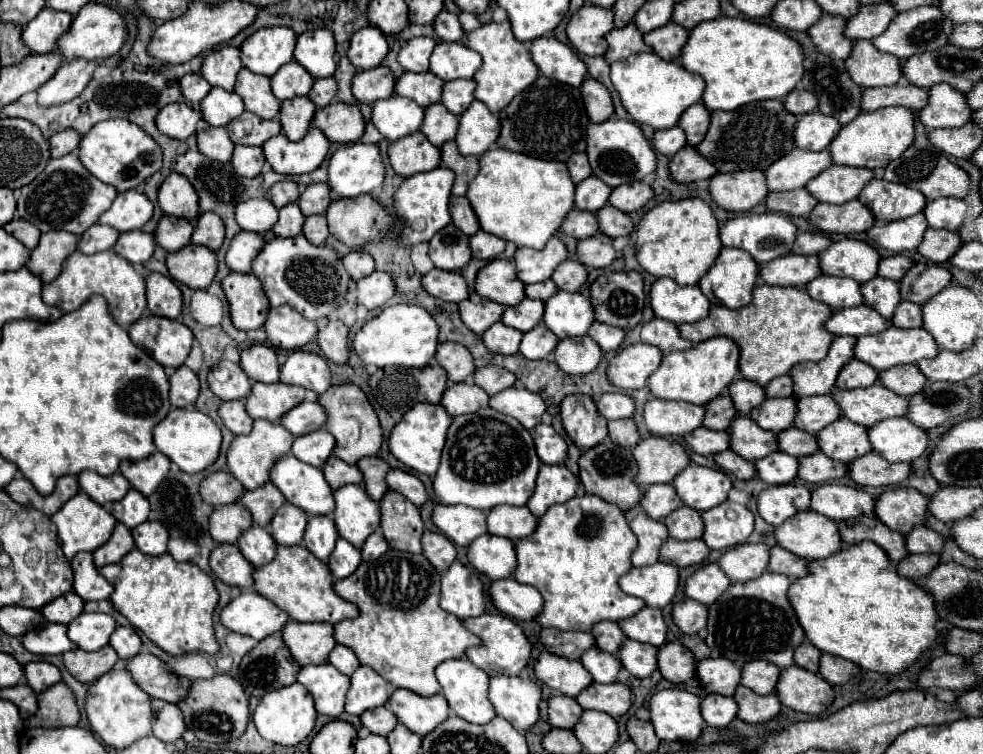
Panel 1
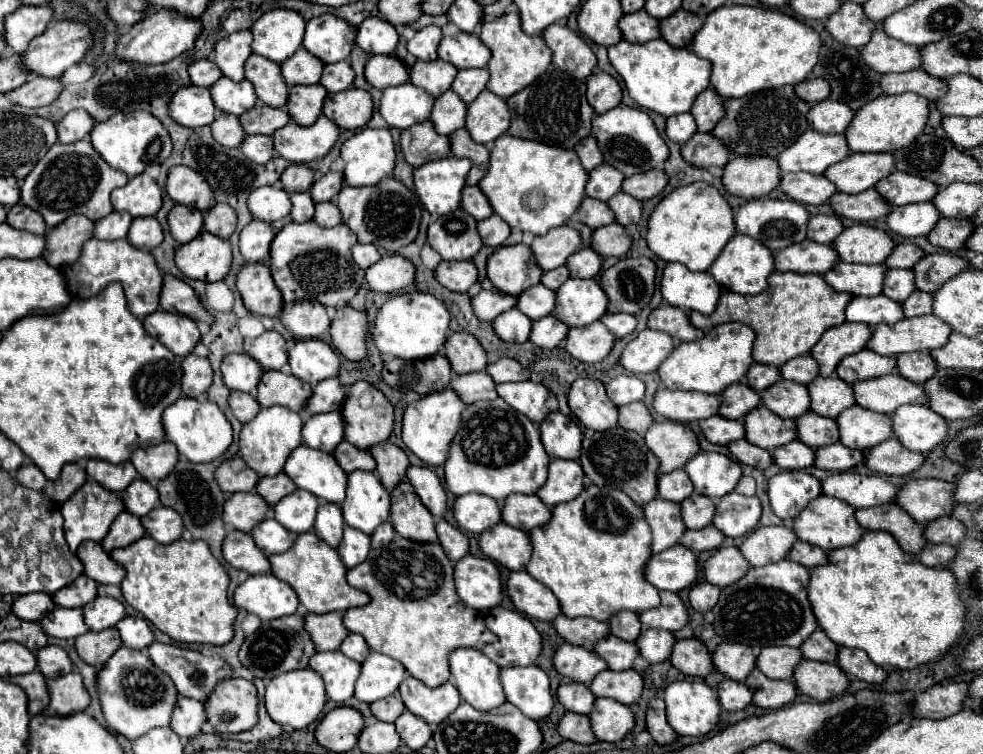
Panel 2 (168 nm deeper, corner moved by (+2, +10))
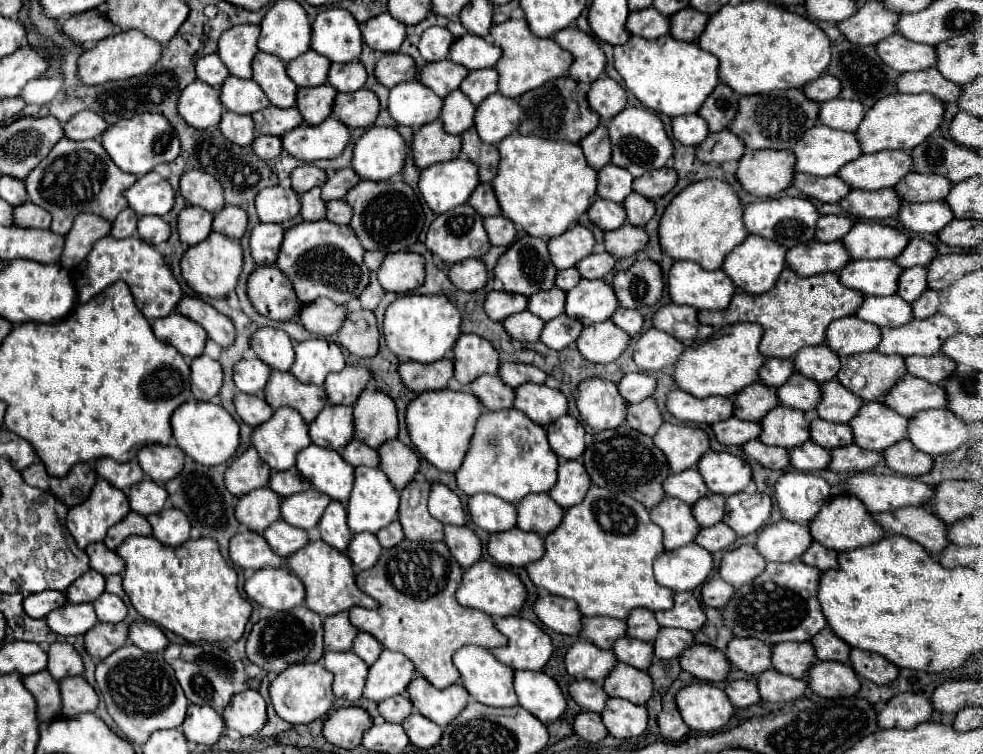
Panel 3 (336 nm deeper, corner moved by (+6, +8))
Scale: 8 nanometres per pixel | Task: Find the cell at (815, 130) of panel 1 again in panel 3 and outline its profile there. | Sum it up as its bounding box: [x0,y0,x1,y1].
[819,98,865,132]

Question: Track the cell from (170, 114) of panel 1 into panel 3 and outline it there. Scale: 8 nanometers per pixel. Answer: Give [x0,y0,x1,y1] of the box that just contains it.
[177,80,223,128]

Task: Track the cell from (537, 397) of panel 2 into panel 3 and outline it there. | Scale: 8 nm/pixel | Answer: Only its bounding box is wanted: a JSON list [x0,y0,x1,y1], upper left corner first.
[515,384,567,426]

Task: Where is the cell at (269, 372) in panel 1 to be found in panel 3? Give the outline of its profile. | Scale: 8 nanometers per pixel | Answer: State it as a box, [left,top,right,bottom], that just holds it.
[249,328,293,372]

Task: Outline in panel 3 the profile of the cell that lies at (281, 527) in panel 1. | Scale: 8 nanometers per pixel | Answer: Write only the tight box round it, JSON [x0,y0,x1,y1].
[281,488,331,530]

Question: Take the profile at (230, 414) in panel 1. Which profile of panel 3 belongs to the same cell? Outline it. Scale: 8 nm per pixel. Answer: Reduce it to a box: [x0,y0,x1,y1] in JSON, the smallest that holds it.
[233,392,273,426]

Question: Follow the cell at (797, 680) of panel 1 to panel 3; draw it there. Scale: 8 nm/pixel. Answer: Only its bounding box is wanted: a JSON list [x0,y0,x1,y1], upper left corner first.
[807,660,859,698]

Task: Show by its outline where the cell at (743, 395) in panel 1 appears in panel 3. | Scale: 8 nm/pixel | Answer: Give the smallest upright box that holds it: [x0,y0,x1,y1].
[759,358,793,388]

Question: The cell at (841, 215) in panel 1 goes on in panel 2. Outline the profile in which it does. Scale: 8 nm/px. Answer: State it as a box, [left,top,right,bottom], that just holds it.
[829,188,891,222]

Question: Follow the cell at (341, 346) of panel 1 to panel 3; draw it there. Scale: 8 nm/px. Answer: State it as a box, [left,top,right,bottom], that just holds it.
[337,310,379,358]

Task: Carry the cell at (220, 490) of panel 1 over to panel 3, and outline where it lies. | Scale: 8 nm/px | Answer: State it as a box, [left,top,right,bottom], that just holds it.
[225,448,269,498]

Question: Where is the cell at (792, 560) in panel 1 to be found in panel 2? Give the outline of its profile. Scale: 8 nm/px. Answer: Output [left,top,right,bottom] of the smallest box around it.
[789,542,827,568]

